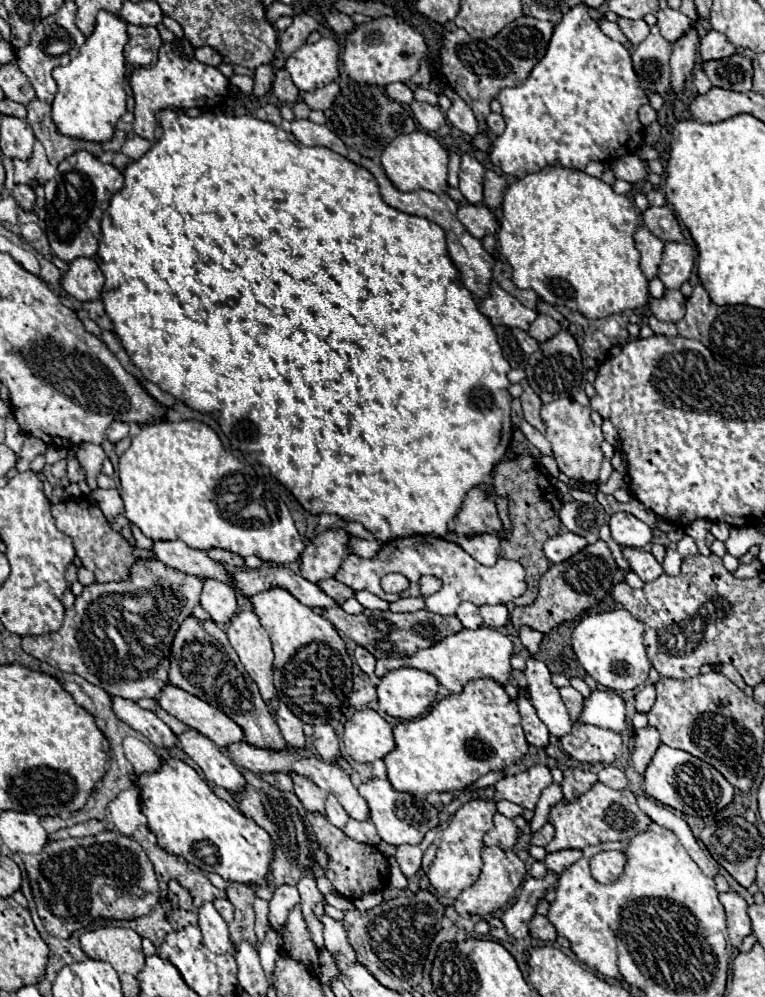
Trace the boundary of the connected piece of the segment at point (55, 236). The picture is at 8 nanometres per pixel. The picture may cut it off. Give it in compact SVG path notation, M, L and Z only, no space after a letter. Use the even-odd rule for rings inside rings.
M80 150L58 166L60 176L44 184L46 190L46 234L52 252L72 262L80 256L92 258L98 252L100 218L110 204L110 198L124 186L124 176L112 164L102 164L90 152Z

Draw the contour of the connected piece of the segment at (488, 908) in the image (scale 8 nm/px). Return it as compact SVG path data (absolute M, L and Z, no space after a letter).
M498 846L484 848L484 868L480 872L480 878L470 888L458 894L454 902L454 910L458 914L478 914L478 916L488 916L500 910L510 900L514 900L516 888L522 884L524 874L526 874L526 866L512 850L500 850Z

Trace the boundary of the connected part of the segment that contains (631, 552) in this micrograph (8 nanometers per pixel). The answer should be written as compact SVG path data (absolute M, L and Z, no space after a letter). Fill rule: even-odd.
M624 548L624 556L630 562L632 570L644 580L656 580L660 574L664 574L662 564L652 556L652 552L648 550L638 550L638 548Z

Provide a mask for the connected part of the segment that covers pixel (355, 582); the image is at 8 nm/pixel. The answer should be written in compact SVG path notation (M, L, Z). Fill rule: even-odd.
M408 536L408 538L392 540L392 544L382 546L378 556L372 560L364 560L364 558L350 554L344 560L344 564L340 566L336 580L344 582L352 590L368 590L388 602L394 602L404 596L420 596L420 578L422 576L436 576L442 580L442 588L434 596L426 598L426 610L430 610L432 614L440 614L440 616L456 614L458 604L464 600L468 600L476 606L506 604L526 592L526 572L520 562L500 558L496 562L496 566L488 568L488 566L478 564L458 544L438 538L438 536ZM388 572L400 572L406 578L410 578L410 588L404 590L402 594L386 594L380 588L380 578Z

